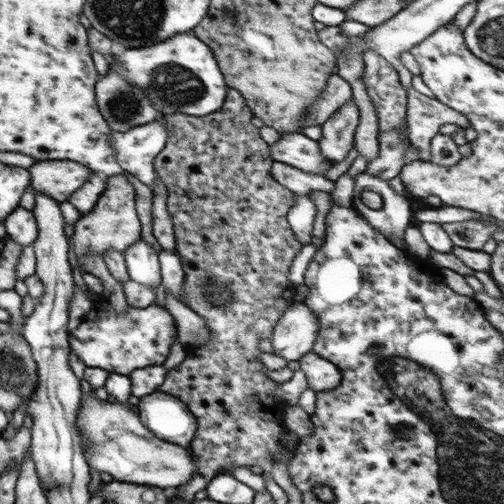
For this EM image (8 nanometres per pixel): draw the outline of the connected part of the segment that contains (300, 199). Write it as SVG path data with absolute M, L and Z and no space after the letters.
M295 194L295 205L287 212L287 221L302 245L311 243L316 213L315 202L309 196Z

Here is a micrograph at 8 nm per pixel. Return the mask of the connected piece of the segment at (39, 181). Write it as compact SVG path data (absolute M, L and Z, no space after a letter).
M70 160L40 161L29 166L30 188L36 194L64 202L95 173L83 164Z

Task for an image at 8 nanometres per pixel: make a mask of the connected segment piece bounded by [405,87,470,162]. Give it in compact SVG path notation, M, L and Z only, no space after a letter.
M414 87L407 88L405 120L408 137L418 150L418 160L430 161L431 140L440 132L443 124L458 124L462 129L470 127L468 118L438 99L422 96Z

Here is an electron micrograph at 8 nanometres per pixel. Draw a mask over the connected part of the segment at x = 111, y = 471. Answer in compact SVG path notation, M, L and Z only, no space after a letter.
M80 380L82 397L78 410L78 431L82 437L87 463L106 478L124 481L132 484L156 486L164 490L171 490L196 474L193 452L178 444L168 443L158 439L142 422L139 415L130 406L112 404L112 402L98 400L92 394L92 388L86 380Z

